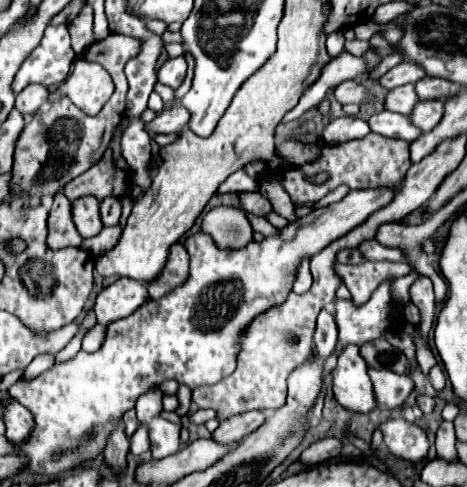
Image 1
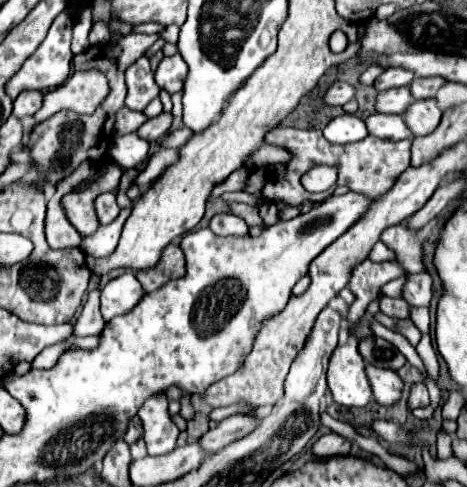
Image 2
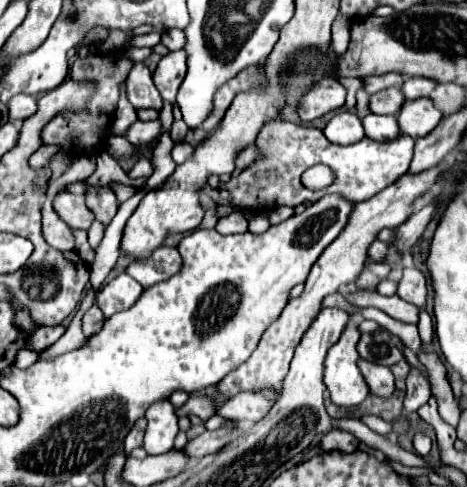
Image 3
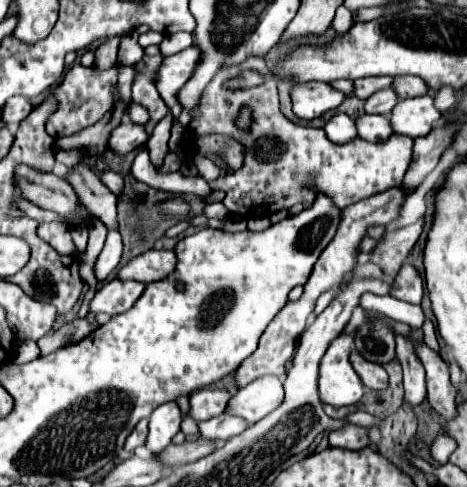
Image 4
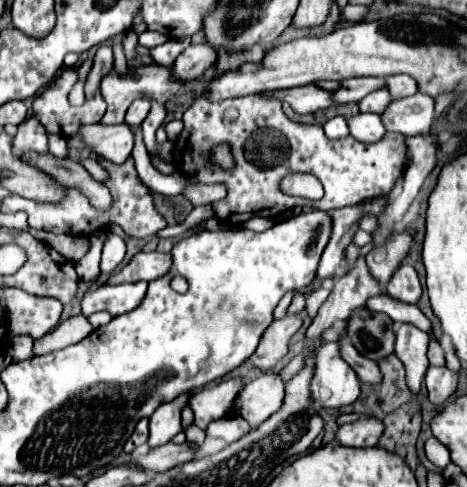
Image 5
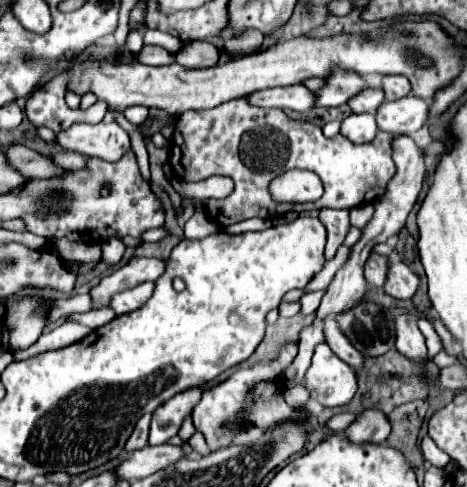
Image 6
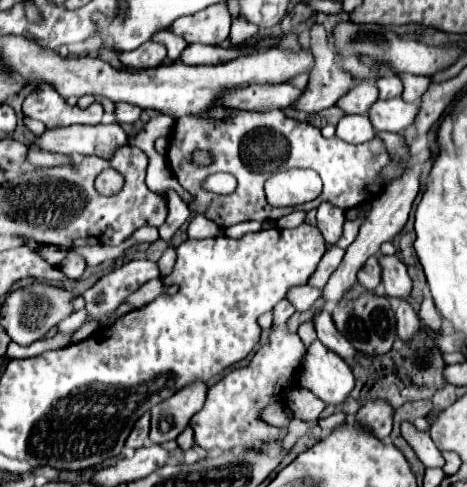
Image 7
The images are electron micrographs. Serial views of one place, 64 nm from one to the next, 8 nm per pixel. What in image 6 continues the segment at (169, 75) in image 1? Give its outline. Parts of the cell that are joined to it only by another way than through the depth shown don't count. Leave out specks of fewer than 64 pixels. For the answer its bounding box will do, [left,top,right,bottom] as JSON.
[176,42,220,68]

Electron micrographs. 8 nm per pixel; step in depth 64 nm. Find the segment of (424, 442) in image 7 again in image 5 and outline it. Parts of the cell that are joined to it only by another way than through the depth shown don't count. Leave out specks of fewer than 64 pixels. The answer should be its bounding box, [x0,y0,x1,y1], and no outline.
[424,438,451,470]

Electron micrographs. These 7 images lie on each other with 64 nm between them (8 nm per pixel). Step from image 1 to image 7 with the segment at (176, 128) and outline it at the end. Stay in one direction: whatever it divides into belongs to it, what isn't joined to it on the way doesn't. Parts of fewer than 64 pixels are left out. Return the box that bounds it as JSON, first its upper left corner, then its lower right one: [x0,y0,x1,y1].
[32,124,128,158]

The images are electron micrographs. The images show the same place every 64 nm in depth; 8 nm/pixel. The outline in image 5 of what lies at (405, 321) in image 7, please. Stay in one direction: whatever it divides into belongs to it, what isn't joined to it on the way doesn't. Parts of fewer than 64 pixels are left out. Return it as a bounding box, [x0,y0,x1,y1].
[396,324,430,396]

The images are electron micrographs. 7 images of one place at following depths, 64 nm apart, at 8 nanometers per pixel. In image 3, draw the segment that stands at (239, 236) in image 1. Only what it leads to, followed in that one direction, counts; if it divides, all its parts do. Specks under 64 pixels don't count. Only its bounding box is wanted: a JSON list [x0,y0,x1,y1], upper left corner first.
[216,212,248,234]

